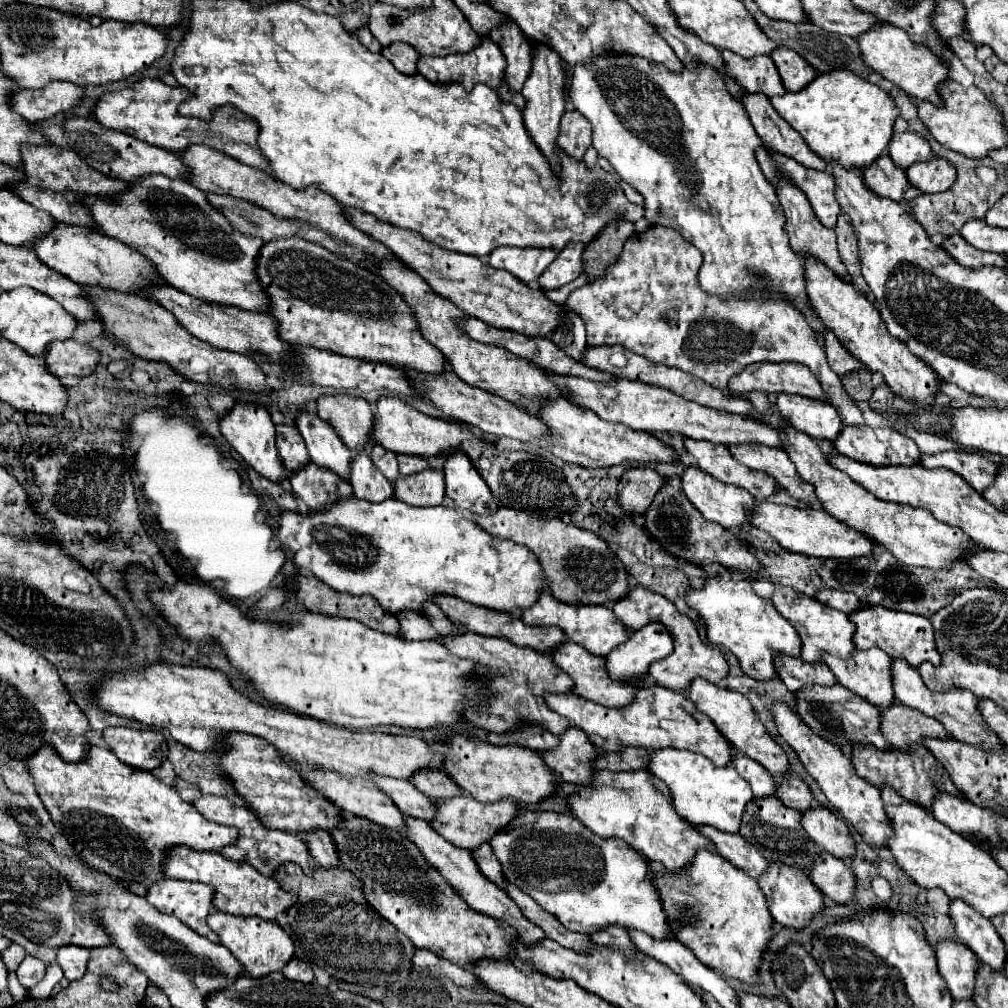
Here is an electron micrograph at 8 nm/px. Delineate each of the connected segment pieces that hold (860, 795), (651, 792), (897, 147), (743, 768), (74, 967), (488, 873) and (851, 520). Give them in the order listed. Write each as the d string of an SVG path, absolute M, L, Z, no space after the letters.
M776 701L772 711L774 711L778 733L798 753L802 765L816 779L816 783L820 785L820 789L828 797L828 801L842 813L842 817L846 821L852 823L852 827L862 835L864 843L868 843L870 847L886 847L888 839L894 837L894 827L888 821L888 815L884 811L880 791L876 787L868 785L868 781L864 781L862 777L858 777L852 761L838 747L834 747L832 743L816 737L808 729L808 725L804 725L800 721L800 717L796 713L792 713L784 703Z
M596 771L594 781L588 787L580 787L578 795L568 799L572 815L576 815L592 833L600 839L622 839L646 859L662 863L668 873L686 869L698 849L714 851L712 841L700 835L700 831L686 821L672 805L672 797L664 781L652 777L648 771L622 771L608 773Z
M910 131L894 133L894 137L888 145L888 151L890 151L892 161L902 169L908 169L916 161L932 157L930 143L922 135L916 135Z
M736 753L732 759L732 765L736 767L736 771L740 773L740 777L744 777L756 799L764 799L764 797L776 797L778 789L776 789L776 781L774 777L762 769L762 765L758 765L756 761L752 761L750 757L744 757L742 753Z
M68 945L64 949L58 949L58 965L64 971L64 977L68 981L76 981L86 973L86 965L88 965L88 957L90 957L90 949L84 947L76 947L76 945Z
M482 845L480 849L472 851L480 871L484 877L488 877L492 883L496 883L502 891L506 891L506 879L504 879L504 873L502 873L502 865L498 861L498 857L494 855L492 847L490 845Z
M788 429L788 451L788 457L796 465L800 477L816 487L816 495L822 507L846 521L850 527L872 535L874 541L894 553L898 561L924 569L952 569L956 561L964 561L968 555L978 551L978 545L962 529L944 525L926 509L880 501L862 485L856 485L846 473L828 465L816 439L804 433L796 433L796 429Z

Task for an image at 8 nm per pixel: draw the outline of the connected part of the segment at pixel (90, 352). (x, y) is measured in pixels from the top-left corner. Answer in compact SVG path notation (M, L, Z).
M66 339L66 341L52 341L44 359L48 369L52 369L56 377L66 377L66 375L86 377L96 371L100 363L100 351L96 351L86 343Z

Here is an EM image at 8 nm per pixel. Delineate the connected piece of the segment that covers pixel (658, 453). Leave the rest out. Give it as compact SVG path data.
M556 399L552 403L542 405L540 419L548 423L548 429L552 433L548 449L562 457L568 463L584 465L584 467L608 467L608 465L618 465L622 461L630 463L678 463L678 451L654 437L652 433L642 433L628 429L626 425L620 423L606 423L602 421L596 413L588 409L580 409L578 405L566 401L566 399Z

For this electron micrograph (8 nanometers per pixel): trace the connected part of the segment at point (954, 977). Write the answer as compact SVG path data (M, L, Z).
M942 941L934 947L938 957L938 971L956 1001L970 1001L974 997L974 983L980 963L976 955L960 943Z

